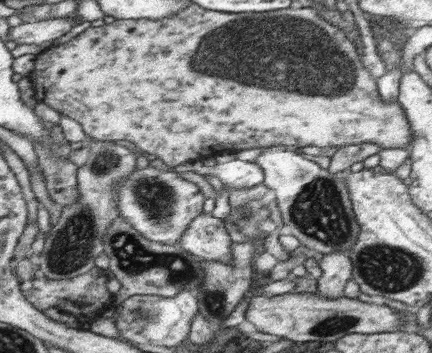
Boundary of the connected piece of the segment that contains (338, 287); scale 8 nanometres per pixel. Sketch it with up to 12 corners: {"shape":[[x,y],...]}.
{"shape":[[345,252],[325,255],[316,294],[344,296],[353,265]]}

